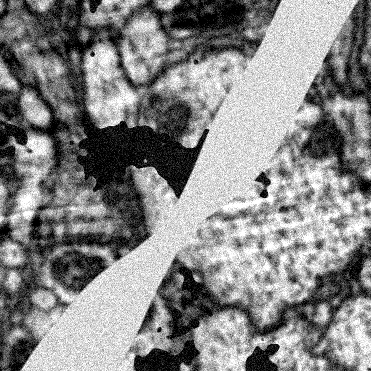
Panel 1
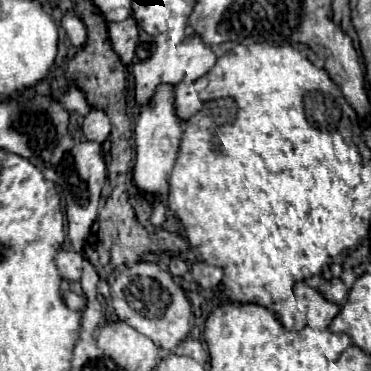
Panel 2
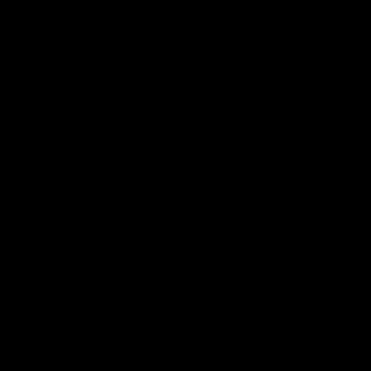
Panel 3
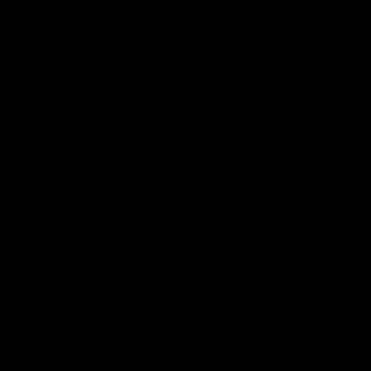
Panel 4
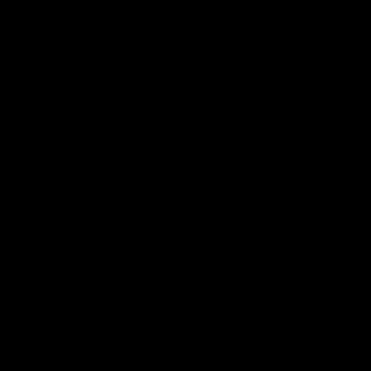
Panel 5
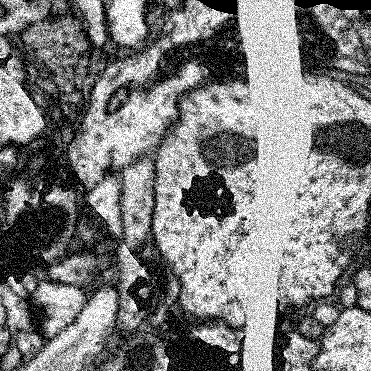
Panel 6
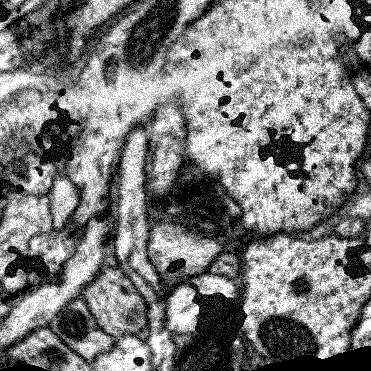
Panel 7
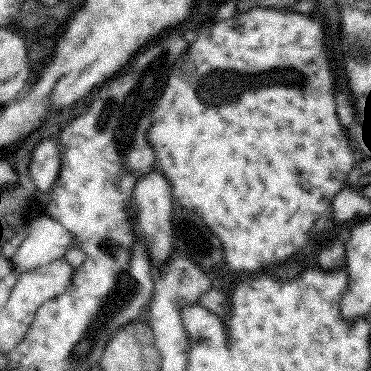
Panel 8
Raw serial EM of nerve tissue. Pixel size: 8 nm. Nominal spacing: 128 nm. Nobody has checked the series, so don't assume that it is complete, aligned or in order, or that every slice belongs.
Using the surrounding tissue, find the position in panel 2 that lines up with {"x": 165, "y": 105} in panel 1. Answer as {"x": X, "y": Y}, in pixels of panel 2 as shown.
{"x": 205, "y": 99}

